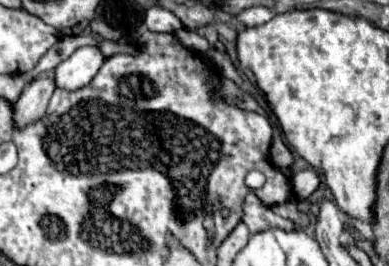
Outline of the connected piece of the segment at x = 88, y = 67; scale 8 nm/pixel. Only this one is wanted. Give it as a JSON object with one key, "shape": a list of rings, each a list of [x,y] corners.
{"shape":[[[79,47],[69,59],[65,59],[55,69],[55,83],[63,89],[81,89],[85,87],[99,67],[103,65],[105,57],[101,55],[99,47]]]}

